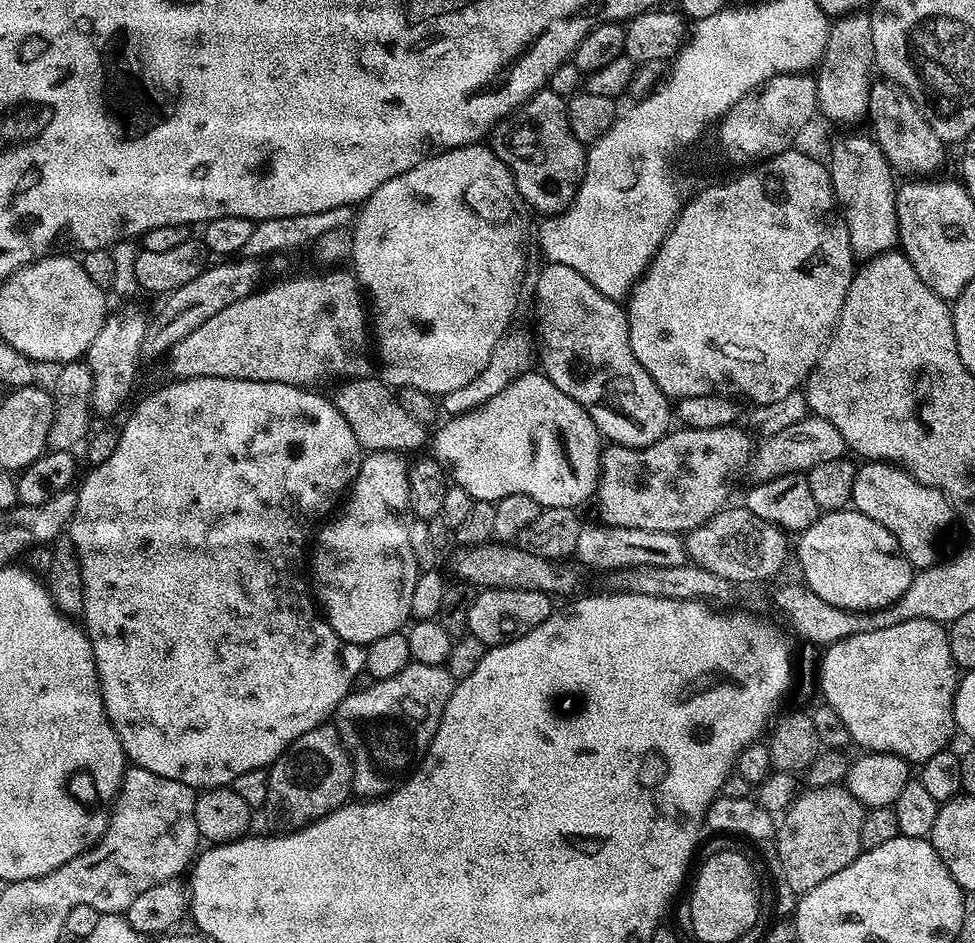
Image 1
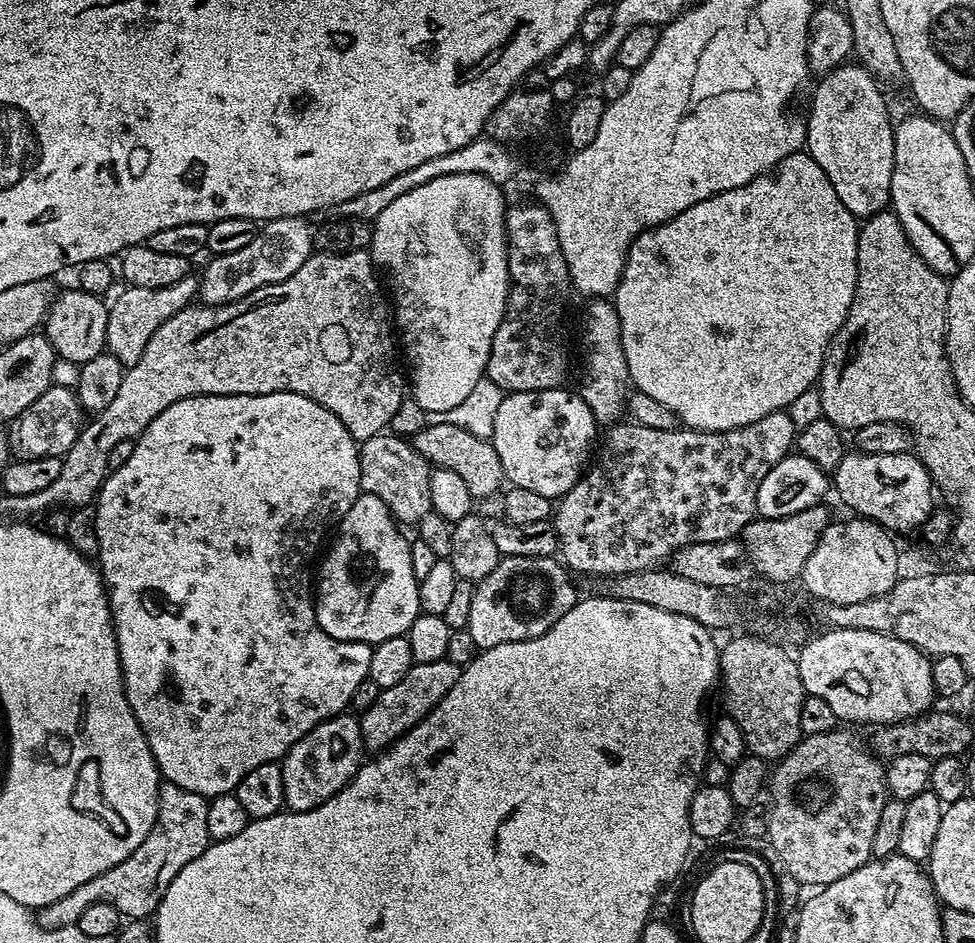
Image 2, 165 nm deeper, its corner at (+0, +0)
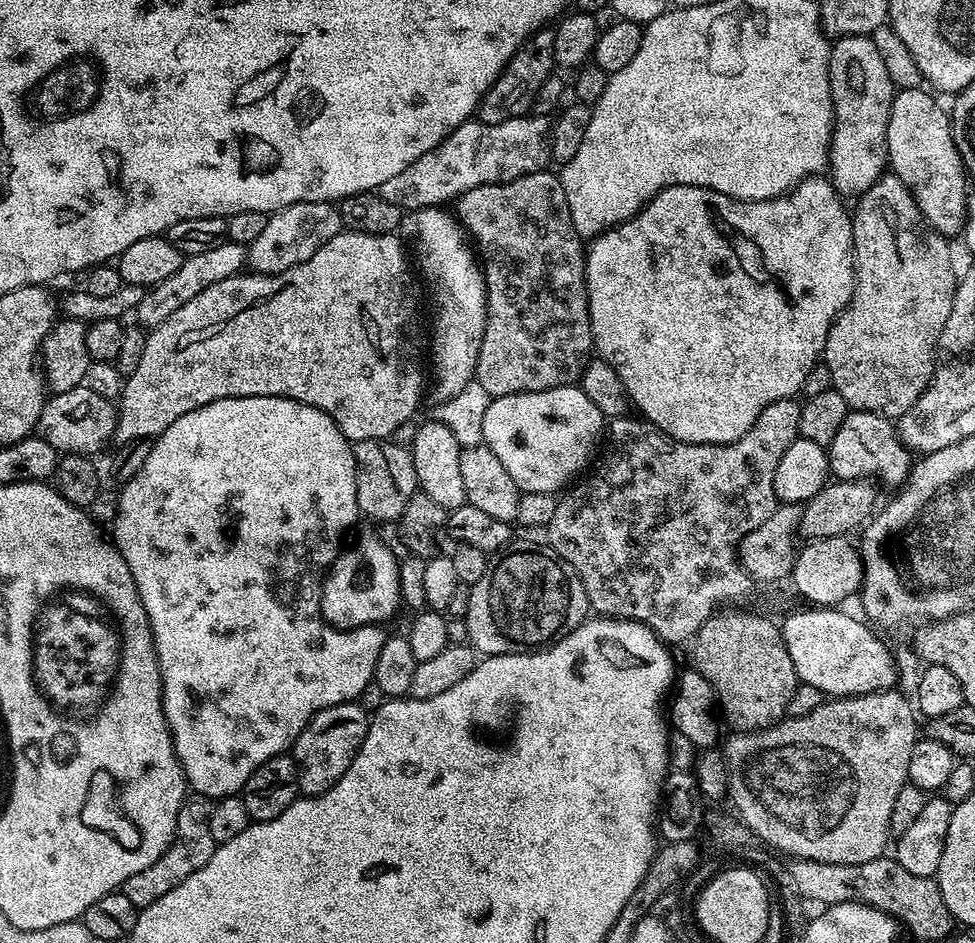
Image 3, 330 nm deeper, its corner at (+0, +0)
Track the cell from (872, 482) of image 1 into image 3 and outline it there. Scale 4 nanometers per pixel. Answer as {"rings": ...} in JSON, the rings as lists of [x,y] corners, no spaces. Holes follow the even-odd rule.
{"rings":[[[849,411],[842,422],[834,442],[827,447],[828,467],[836,480],[867,480],[880,476],[881,485],[889,484],[892,490],[899,489],[908,479],[914,463],[896,430],[896,425],[879,412]]]}

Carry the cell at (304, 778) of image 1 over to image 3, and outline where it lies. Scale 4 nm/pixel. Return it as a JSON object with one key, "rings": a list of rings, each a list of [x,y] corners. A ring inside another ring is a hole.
{"rings":[[[353,702],[330,706],[309,720],[290,749],[290,755],[298,766],[300,790],[304,796],[323,796],[336,785],[342,774],[346,774],[366,738],[369,719],[369,713],[359,703]]]}

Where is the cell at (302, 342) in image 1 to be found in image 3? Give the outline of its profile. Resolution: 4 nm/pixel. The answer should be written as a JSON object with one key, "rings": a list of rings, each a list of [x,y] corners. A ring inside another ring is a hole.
{"rings":[[[342,230],[334,238],[330,238],[330,242],[326,242],[326,246],[322,246],[310,258],[306,258],[306,262],[302,262],[298,266],[294,266],[290,270],[282,270],[276,274],[263,276],[261,272],[252,272],[245,274],[237,274],[226,278],[222,282],[214,282],[214,286],[206,286],[206,290],[202,290],[202,294],[194,294],[194,298],[190,298],[190,302],[186,302],[186,306],[181,306],[179,310],[174,310],[174,314],[170,314],[170,318],[166,318],[162,323],[155,325],[144,337],[144,349],[142,350],[142,358],[138,358],[138,366],[134,366],[132,372],[127,373],[124,380],[124,389],[118,399],[118,411],[116,414],[116,435],[117,441],[123,442],[133,440],[134,438],[142,438],[143,440],[161,436],[166,430],[166,426],[170,426],[170,422],[174,422],[178,418],[182,418],[182,414],[190,414],[190,410],[198,410],[198,406],[206,406],[210,402],[218,402],[222,398],[254,398],[255,396],[277,396],[278,398],[286,398],[294,402],[302,402],[306,406],[314,406],[318,410],[322,410],[328,417],[335,422],[338,430],[342,430],[342,434],[349,442],[358,440],[387,440],[392,437],[394,430],[398,430],[398,426],[402,426],[402,422],[412,420],[415,417],[416,407],[420,404],[420,399],[424,396],[424,372],[426,376],[426,368],[420,365],[420,324],[416,321],[416,296],[412,293],[412,276],[408,273],[408,260],[404,257],[404,248],[400,245],[399,235],[393,234],[366,234],[365,232],[350,232]]]}

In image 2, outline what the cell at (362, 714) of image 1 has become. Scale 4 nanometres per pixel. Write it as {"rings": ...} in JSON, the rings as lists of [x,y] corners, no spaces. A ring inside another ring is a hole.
{"rings":[[[447,658],[438,662],[414,663],[402,682],[395,683],[389,688],[380,689],[378,702],[370,706],[360,717],[360,729],[364,735],[365,749],[384,750],[405,736],[419,720],[424,720],[446,698],[450,686],[458,682],[461,665],[450,662]]]}

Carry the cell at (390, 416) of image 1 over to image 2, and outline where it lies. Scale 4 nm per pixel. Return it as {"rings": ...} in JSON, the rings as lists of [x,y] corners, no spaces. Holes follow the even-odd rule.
{"rings":[[[427,424],[418,435],[411,437],[410,443],[429,465],[454,470],[454,474],[460,475],[462,482],[477,501],[494,495],[496,491],[499,493],[500,484],[505,483],[502,462],[498,458],[498,450],[494,450],[492,441],[474,438],[474,434],[470,434],[470,430],[462,430],[462,426]]]}

